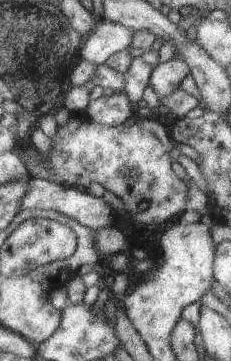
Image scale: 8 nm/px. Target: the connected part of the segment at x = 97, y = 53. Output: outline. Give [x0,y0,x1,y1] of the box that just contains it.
[82,18,136,65]

